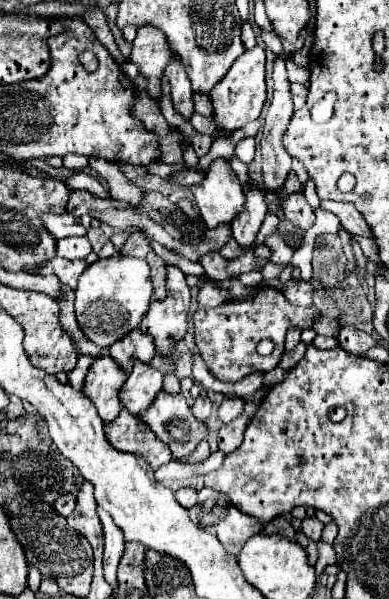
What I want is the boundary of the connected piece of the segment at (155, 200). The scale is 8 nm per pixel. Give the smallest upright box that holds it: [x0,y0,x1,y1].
[65,191,233,261]

